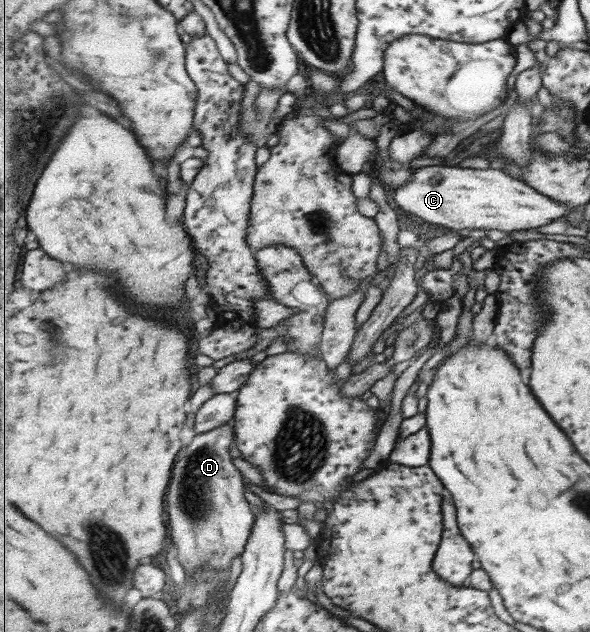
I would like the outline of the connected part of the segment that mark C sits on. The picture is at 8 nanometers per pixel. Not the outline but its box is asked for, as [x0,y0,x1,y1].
[393,165,571,232]

